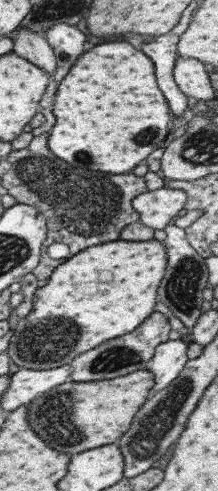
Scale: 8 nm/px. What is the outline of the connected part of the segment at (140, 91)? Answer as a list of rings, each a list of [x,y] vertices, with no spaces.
[[[109,42],[89,50],[59,88],[57,110],[53,110],[59,122],[50,132],[50,147],[77,168],[133,173],[153,152],[166,146],[167,136],[178,125],[159,88],[153,58],[129,42]]]

